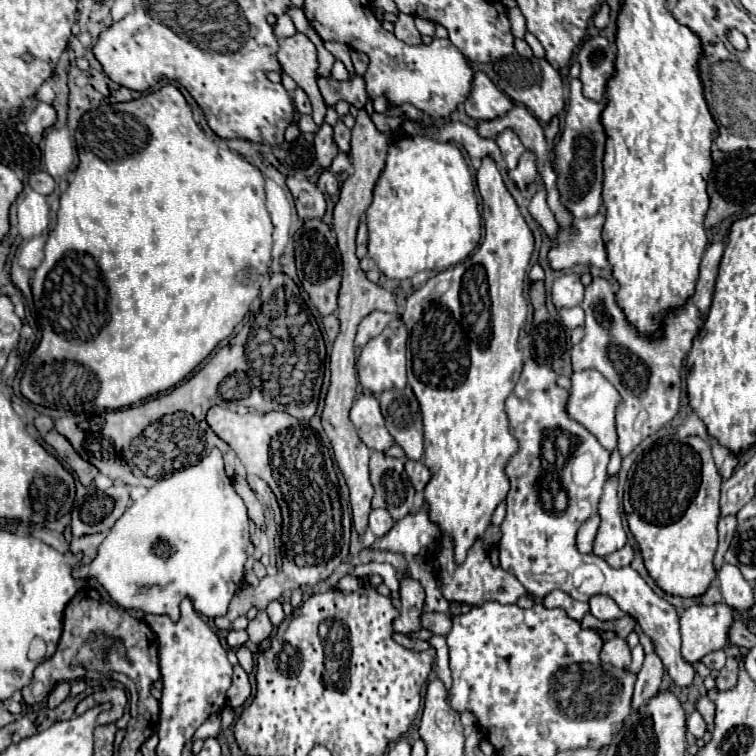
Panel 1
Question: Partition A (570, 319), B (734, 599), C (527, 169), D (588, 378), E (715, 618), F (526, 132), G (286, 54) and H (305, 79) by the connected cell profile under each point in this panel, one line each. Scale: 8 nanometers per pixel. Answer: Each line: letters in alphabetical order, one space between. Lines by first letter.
A
B
C
D
E
F
G H

